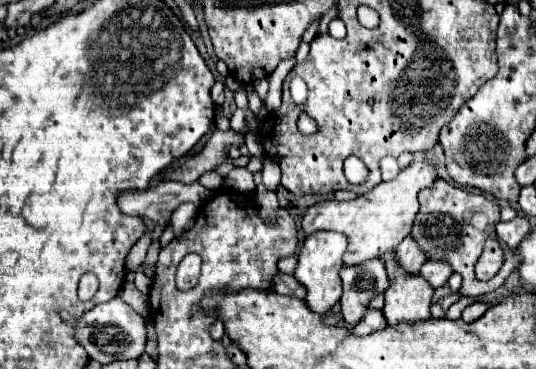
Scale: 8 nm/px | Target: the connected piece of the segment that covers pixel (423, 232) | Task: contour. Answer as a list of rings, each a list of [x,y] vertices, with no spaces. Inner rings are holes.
[[[441,178],[431,188],[421,190],[421,210],[413,222],[411,236],[417,242],[417,246],[427,254],[429,260],[447,262],[453,268],[453,272],[463,276],[461,296],[475,298],[475,296],[495,292],[519,264],[519,258],[515,256],[515,252],[505,246],[503,248],[505,250],[505,262],[493,280],[479,282],[473,274],[473,266],[475,266],[475,262],[483,250],[483,242],[487,238],[497,238],[495,226],[499,222],[499,210],[501,208],[495,200],[485,198],[483,194],[473,194],[473,192],[463,190],[463,188],[457,188],[455,184],[441,180]]]

